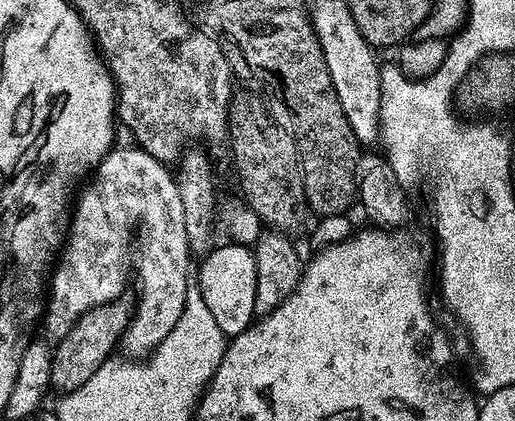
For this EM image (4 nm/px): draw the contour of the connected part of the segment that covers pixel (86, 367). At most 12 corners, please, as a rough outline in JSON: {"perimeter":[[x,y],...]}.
{"perimeter":[[123,300],[89,309],[52,349],[50,385],[78,389],[131,319]]}

